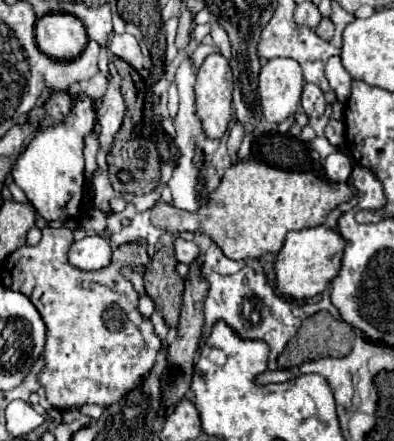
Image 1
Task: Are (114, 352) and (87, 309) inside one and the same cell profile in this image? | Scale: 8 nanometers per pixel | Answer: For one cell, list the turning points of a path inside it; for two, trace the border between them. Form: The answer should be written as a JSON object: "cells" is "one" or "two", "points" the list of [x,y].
{"cells":"one","points":[[108,359],[89,344]]}

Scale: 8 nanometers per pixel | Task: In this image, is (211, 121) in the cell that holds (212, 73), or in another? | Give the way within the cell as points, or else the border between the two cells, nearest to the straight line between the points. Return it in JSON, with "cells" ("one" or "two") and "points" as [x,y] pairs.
{"cells":"one","points":[[218,97]]}

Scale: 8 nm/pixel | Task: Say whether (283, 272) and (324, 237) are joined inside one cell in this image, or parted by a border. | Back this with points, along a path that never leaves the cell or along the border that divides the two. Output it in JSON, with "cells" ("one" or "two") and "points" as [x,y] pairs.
{"cells":"one","points":[[301,253]]}

